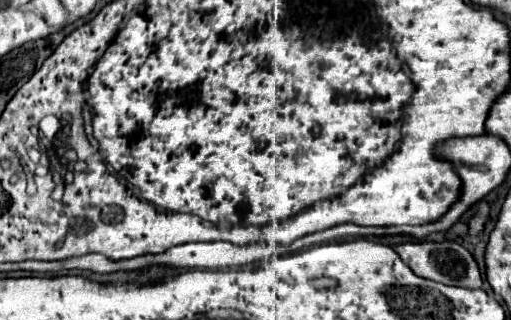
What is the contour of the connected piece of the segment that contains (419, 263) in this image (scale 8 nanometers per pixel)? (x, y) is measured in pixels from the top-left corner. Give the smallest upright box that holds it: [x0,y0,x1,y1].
[393,241,481,289]

